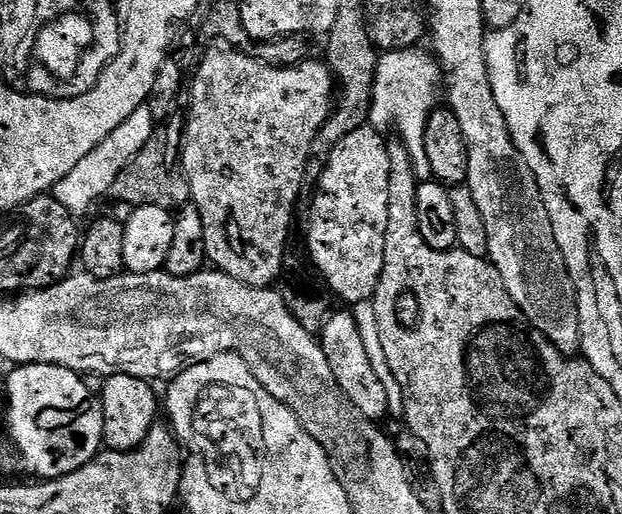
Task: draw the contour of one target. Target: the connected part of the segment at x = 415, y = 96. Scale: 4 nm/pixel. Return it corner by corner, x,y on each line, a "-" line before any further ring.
421,47
404,51
385,51
378,56
375,83
372,91
372,107
369,122
372,128
382,128
383,112
386,109
397,120
401,128
400,140
405,142
411,155
414,173
421,175
428,170
425,158
425,128
427,119
434,109
438,108
437,88
443,85
443,69
436,56
427,54

